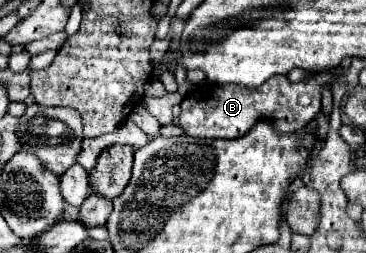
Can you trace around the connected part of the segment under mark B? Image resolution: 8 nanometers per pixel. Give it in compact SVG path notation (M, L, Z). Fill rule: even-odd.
M317 73L315 77L291 83L285 75L275 75L267 79L261 87L249 89L244 85L227 84L220 86L206 85L198 87L181 101L179 125L189 137L207 137L207 139L233 139L245 135L257 119L273 119L279 131L301 131L321 109L321 87L327 85L335 75ZM197 103L197 109L195 109ZM211 109L211 125L209 125Z

